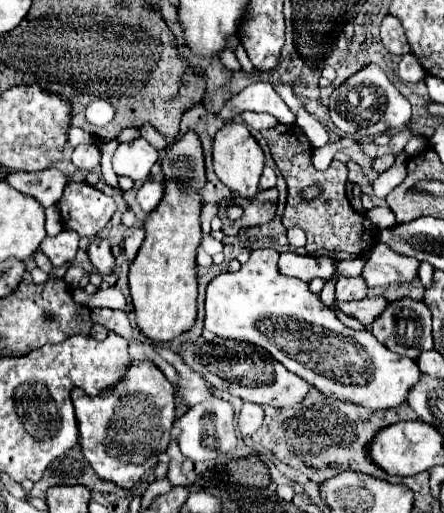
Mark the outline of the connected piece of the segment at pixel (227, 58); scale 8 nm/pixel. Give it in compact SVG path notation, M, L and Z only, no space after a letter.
M237 37L231 39L231 43L227 43L227 51L223 51L223 55L221 55L221 63L223 63L229 71L239 71L239 69L241 69L239 61L237 61L237 57L235 57L235 53L233 53L233 49L235 49L237 43L239 43Z

